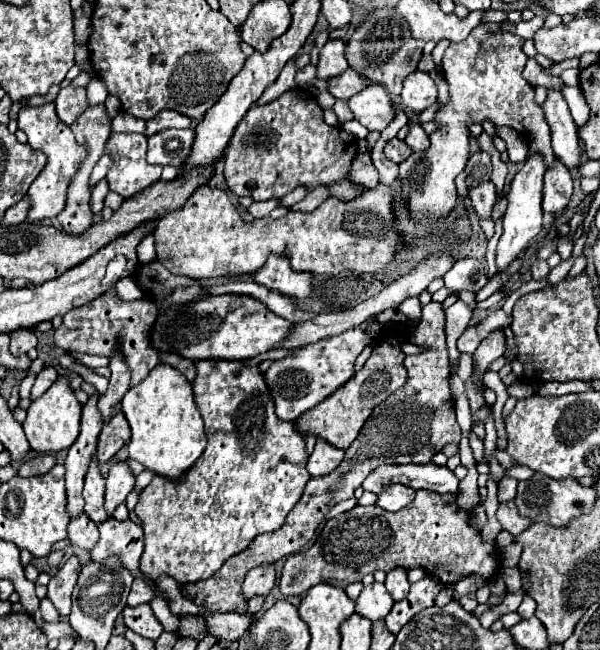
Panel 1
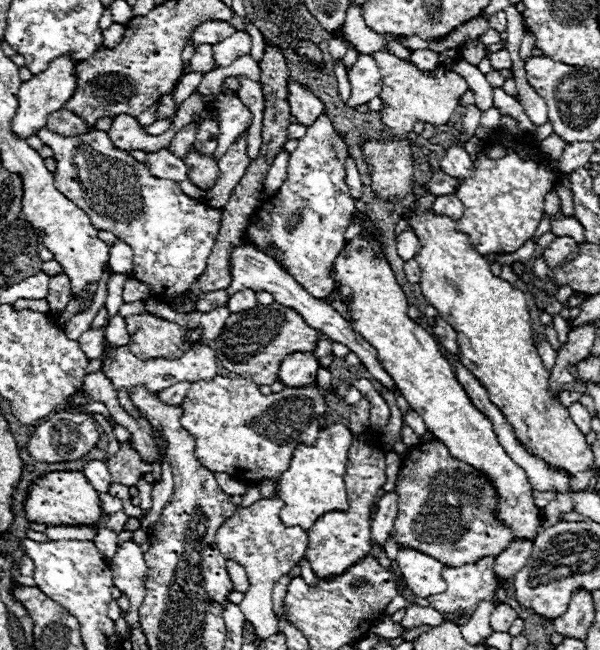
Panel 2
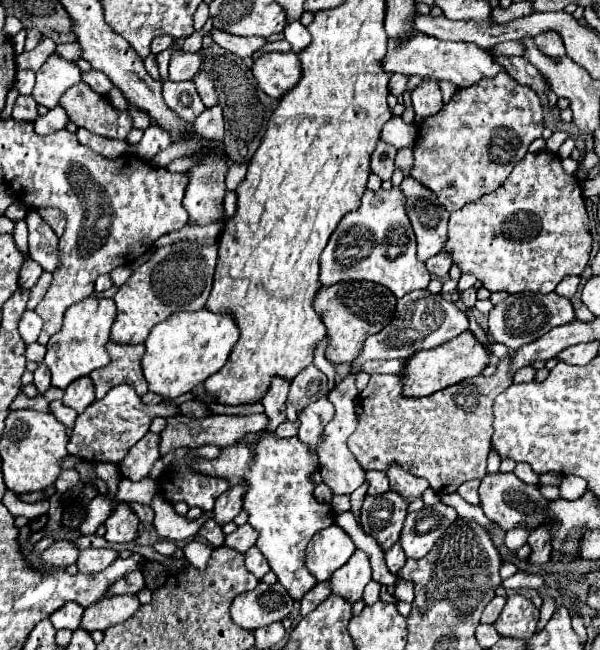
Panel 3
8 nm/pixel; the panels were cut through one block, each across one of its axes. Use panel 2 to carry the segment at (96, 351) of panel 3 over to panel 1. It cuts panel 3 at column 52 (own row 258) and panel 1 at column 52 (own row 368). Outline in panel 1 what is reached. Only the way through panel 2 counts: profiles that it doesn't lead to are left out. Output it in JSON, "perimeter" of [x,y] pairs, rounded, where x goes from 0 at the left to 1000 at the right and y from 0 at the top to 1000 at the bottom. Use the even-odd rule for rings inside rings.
{"perimeter":[[[97,582],[77,600],[77,606],[70,606],[63,615],[57,615],[47,628],[47,643],[40,649],[40,665],[43,665],[43,674],[50,680],[50,689],[67,695],[67,698],[117,689],[123,683],[123,677],[130,674],[133,631],[137,631],[137,622],[123,612],[120,597],[113,594],[113,582]]]}

